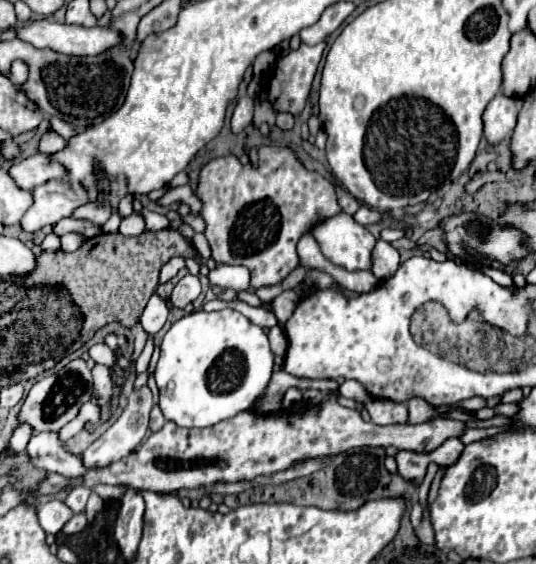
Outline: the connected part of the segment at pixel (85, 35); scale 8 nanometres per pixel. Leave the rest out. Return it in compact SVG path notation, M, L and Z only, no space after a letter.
M43 19L43 21L31 21L27 25L19 25L17 27L17 37L23 41L29 41L35 47L49 47L57 53L63 55L75 55L75 57L87 57L87 55L99 55L105 53L109 49L113 49L115 45L123 45L123 33L115 31L115 29L107 29L107 27L81 27L81 25L67 25L67 23L55 23L51 19Z

